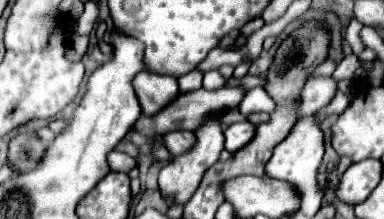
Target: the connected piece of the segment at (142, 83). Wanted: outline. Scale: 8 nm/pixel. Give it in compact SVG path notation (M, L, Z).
M140 72L134 78L134 90L140 100L144 116L158 114L180 94L176 78L156 72Z

